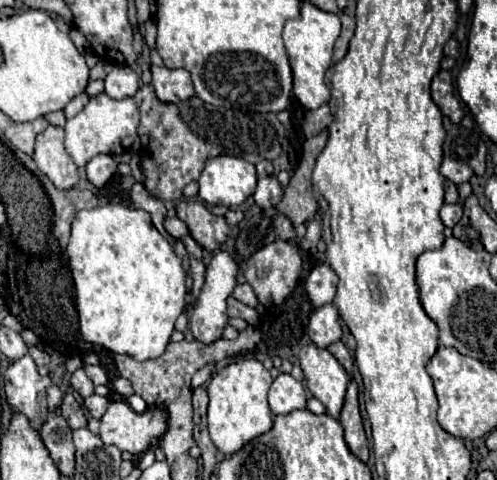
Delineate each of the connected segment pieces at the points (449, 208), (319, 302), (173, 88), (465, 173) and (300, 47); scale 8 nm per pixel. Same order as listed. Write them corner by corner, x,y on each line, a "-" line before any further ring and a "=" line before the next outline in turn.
456,203
456,205
444,205
440,209
440,219
446,227
454,227
462,217
462,207
=
326,263
316,265
306,279
306,293
312,307
318,309
332,303
336,295
336,285
338,285
336,273
=
150,65
152,71
152,85
160,101
176,103
180,99
190,99
194,95
192,79
186,69
168,69
=
444,159
444,161
442,161
442,167
440,167
440,173
442,173
446,179
454,181
456,185
458,185
458,183
464,183
464,181
470,181
470,177
474,175
472,169
470,169
466,163
460,163
460,161
456,161
456,159
=
304,1
304,5
302,5
302,17
296,21
286,21
286,25
284,25
282,39
284,39
284,47
288,51
292,69
292,94
306,109
316,109
330,101
330,89
324,83
324,77
326,77
326,69
332,65
332,49
334,49
338,35
340,35
338,15
320,11
318,7
314,7
308,1

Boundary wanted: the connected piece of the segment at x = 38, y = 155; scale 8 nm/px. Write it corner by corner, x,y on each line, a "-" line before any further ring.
48,125
34,147
34,161
58,189
72,189
78,183
78,167
64,149
64,129

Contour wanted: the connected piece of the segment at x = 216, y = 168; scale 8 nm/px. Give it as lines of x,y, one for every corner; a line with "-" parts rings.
218,155
206,163
198,183
202,201
238,207
256,189
256,167
240,157

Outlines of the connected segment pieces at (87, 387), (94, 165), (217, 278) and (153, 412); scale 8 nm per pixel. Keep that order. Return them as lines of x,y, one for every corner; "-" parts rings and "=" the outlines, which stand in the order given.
76,369
70,377
70,385
82,395
82,397
88,397
94,393
94,383
88,379
88,375
84,373
84,369
=
96,155
92,161
88,161
86,165
86,175
88,175
88,181
94,185
94,187
104,187
106,181
116,173
116,163
110,155
=
222,251
222,253
212,257
212,261
210,261
210,265
206,269
206,283
204,283
202,293
198,297
198,303
194,305
192,315
190,315
190,331
198,341
210,345
210,343
214,343
214,341
218,341
222,337
222,329
228,323
226,299
232,293
234,285
236,285
236,263
230,257
230,253
=
112,401
108,411
100,419
100,437
106,445
116,445
120,451
132,455
144,453
152,443
156,443
166,431
166,413
162,407
148,407
144,413
136,413
126,401

